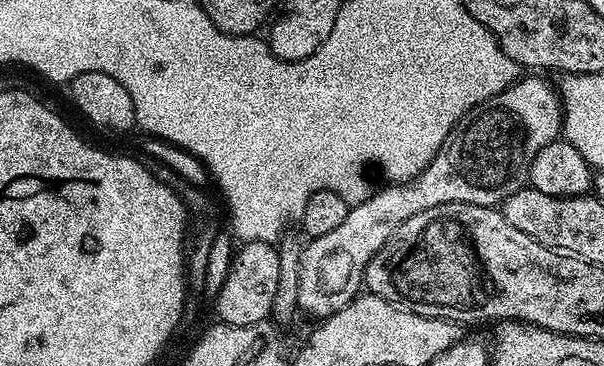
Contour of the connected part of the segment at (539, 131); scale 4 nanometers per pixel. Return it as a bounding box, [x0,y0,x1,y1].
[298,74,562,318]

